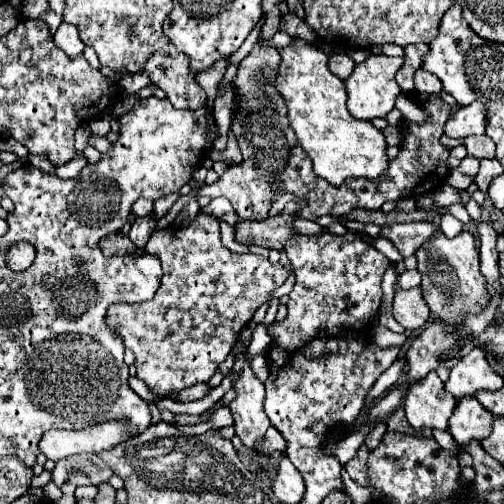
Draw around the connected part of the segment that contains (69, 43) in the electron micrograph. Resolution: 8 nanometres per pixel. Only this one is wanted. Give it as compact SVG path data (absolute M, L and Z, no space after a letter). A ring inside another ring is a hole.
M61 23L61 25L59 25L59 29L55 31L53 39L55 39L55 45L59 45L61 51L67 51L69 57L81 55L83 49L85 49L83 41L79 39L77 29L75 29L73 25L67 25L67 23Z

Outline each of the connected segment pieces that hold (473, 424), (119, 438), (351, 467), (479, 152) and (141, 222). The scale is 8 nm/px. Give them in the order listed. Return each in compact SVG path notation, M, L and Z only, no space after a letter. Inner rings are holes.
M457 399L455 411L449 419L449 433L457 443L469 443L471 439L481 441L491 433L493 415L475 399Z
M105 421L79 431L47 431L39 447L51 461L65 459L75 453L101 453L127 441L125 421Z
M361 445L357 449L357 455L347 463L347 473L351 475L351 479L355 479L357 483L369 487L369 481L367 481L367 457L369 457L369 449L367 445Z
M487 135L467 137L465 139L465 147L467 147L469 155L473 155L477 159L483 159L483 157L493 159L495 157L495 141L491 141Z
M153 215L135 219L135 223L131 225L131 233L129 233L131 241L133 241L137 247L145 247L149 235L155 231L155 225L157 225L157 221L153 219Z

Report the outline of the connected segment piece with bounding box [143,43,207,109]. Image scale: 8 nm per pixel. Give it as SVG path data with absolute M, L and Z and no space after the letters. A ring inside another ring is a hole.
M167 43L163 49L155 51L151 59L147 59L143 73L149 75L151 83L161 87L167 95L167 99L173 103L175 109L199 109L207 101L207 93L201 89L201 85L195 81L195 71L189 67L189 57L175 49L173 43Z

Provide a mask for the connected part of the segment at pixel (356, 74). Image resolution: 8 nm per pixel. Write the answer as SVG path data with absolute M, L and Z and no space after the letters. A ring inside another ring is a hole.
M369 55L363 63L357 63L353 73L345 79L345 91L347 91L347 107L353 117L357 119L375 119L385 117L395 107L395 97L401 93L395 73L399 71L399 65L403 65L403 57L387 57L387 55Z

